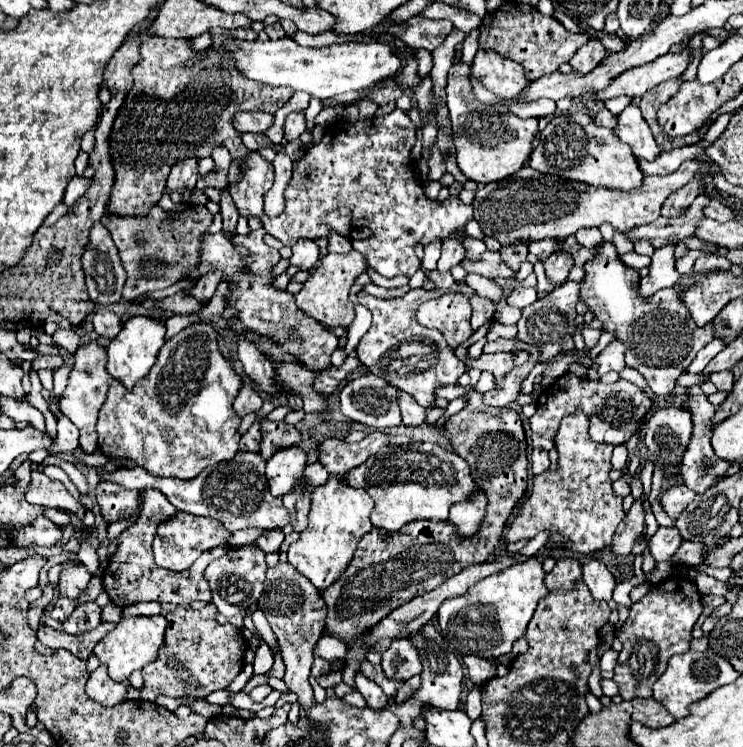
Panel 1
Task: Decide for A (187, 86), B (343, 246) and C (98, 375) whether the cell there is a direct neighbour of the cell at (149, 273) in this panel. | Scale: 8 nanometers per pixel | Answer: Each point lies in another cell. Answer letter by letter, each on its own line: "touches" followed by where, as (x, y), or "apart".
A: touches (131, 215)
B: apart
C: apart

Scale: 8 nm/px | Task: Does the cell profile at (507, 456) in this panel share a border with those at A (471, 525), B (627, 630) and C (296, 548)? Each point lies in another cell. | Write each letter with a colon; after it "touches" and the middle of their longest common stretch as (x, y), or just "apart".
A: touches (481, 520)
B: apart
C: touches (349, 562)

